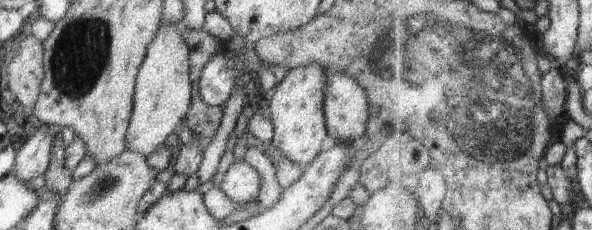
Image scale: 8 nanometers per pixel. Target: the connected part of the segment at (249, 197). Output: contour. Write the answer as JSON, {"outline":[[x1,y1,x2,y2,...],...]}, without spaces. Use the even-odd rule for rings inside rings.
{"outline":[[245,159,230,165,222,179,220,189,228,198,240,204,260,199,262,193,260,176]]}

